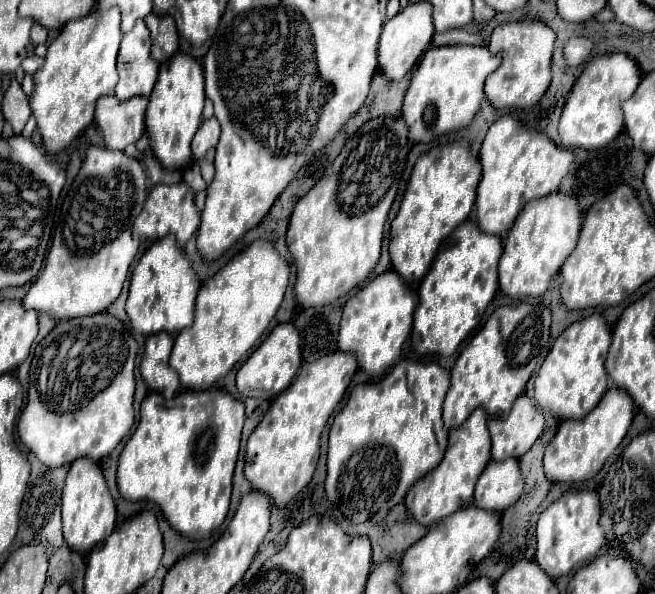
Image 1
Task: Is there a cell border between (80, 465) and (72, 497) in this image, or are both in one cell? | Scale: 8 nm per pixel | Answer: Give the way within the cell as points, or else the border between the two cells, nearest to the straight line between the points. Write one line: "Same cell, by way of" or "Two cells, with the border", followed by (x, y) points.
Same cell, by way of (74, 474)

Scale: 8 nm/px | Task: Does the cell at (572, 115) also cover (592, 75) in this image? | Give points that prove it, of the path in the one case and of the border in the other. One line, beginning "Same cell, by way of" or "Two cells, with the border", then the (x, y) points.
Same cell, by way of (586, 108), (586, 85)

